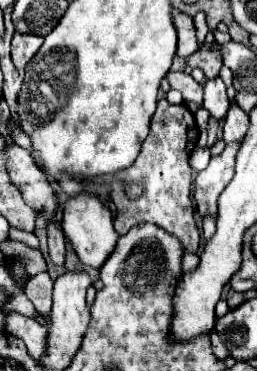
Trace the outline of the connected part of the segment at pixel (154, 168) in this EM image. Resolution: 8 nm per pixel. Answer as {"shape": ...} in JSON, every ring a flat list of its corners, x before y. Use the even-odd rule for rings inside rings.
{"shape":[[166,98,158,102,158,112,152,118,150,134,142,144,142,150,134,164,122,172,108,174,108,176,96,176,96,178,82,178,82,182,96,182,96,184,110,184,112,186,112,202,118,210,118,216,114,220,114,228,118,234,126,234,132,226,140,222,150,222,156,226,162,226,176,238,180,238,184,252,198,252,200,246,200,230,194,216,194,206,190,200,190,188,192,188,192,168,188,164,190,152,196,148,198,142,198,128,192,112,180,104,174,106],[140,182,146,190,140,198,128,200,124,186]]}

